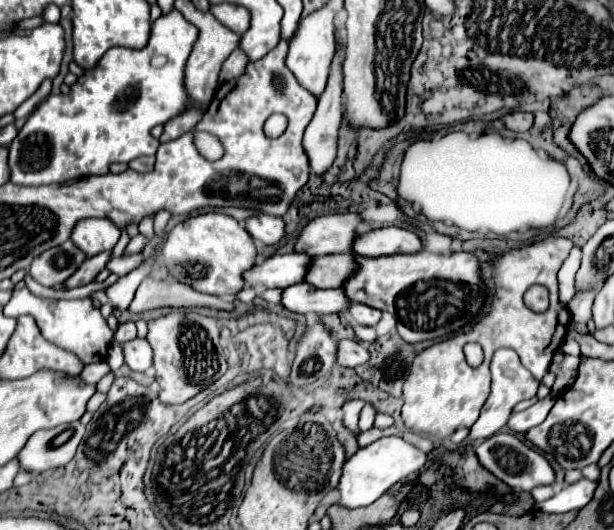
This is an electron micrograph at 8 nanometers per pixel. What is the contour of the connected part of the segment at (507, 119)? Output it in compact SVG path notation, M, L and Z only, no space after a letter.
M516 111L516 113L506 113L502 117L502 121L510 131L528 131L532 127L534 115L532 113L524 113L524 111Z

